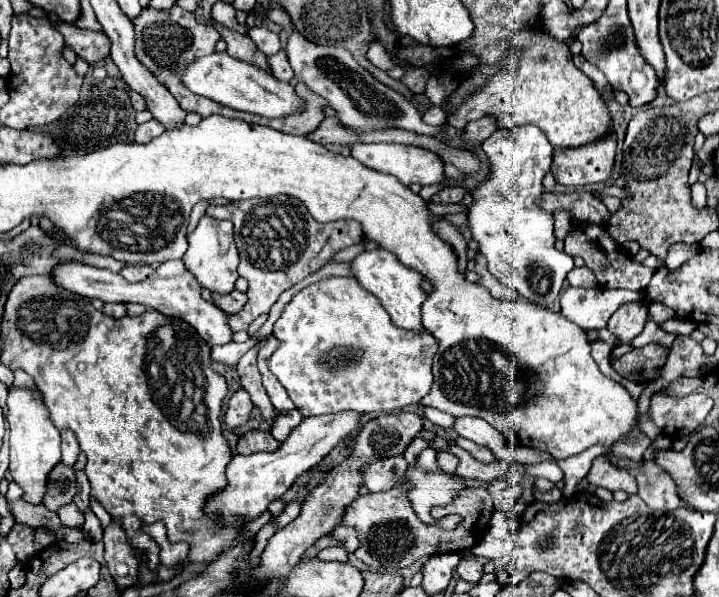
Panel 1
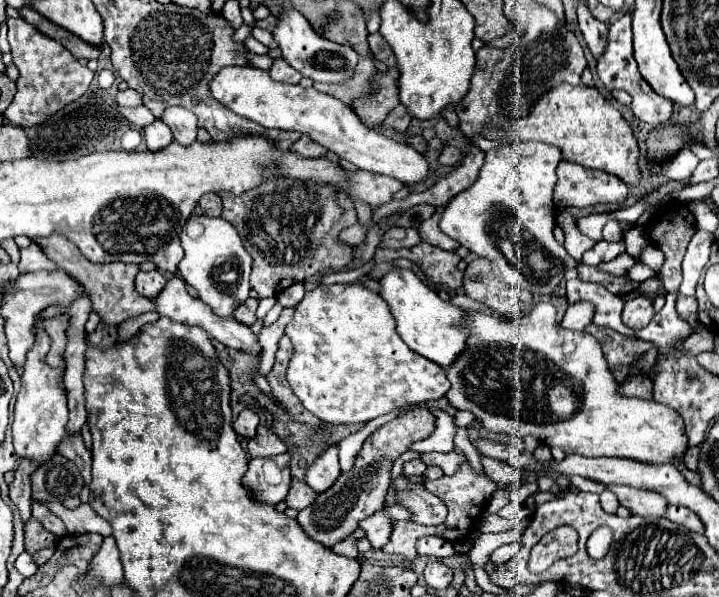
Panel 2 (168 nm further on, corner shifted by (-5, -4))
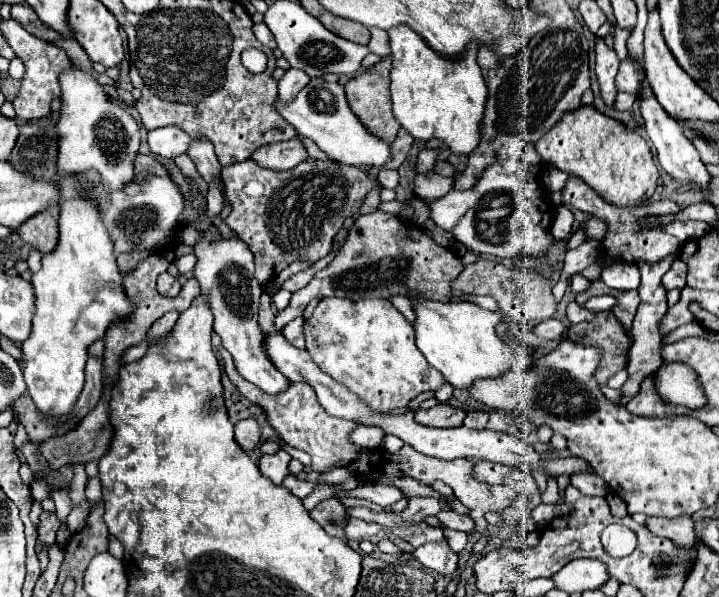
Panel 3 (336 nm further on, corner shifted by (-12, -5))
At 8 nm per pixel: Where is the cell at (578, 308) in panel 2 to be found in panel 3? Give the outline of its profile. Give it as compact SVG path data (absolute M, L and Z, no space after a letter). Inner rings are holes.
M546 319L536 327L532 327L532 333L540 339L558 339L564 333L564 325L556 319Z

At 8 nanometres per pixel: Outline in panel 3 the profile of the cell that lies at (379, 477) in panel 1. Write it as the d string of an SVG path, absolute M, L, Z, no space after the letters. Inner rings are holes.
M442 511L436 515L444 527L450 527L450 529L456 529L456 531L464 531L464 533L472 533L476 523L470 519L470 517L464 517L464 515L458 515L456 511Z

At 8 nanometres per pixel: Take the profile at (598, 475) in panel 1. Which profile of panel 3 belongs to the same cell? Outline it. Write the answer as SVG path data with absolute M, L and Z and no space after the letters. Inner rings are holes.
M648 517L648 529L664 539L670 539L676 543L676 547L692 549L698 545L694 535L694 523L692 517L676 517L676 519L664 519L664 517Z

